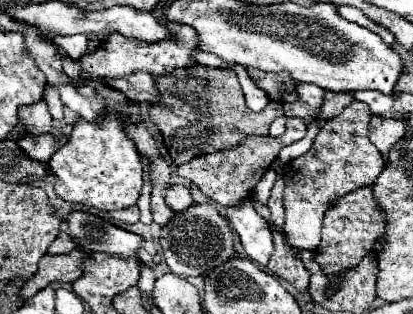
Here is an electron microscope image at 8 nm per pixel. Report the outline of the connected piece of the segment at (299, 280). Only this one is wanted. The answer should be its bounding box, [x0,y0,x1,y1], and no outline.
[256,202,310,292]

